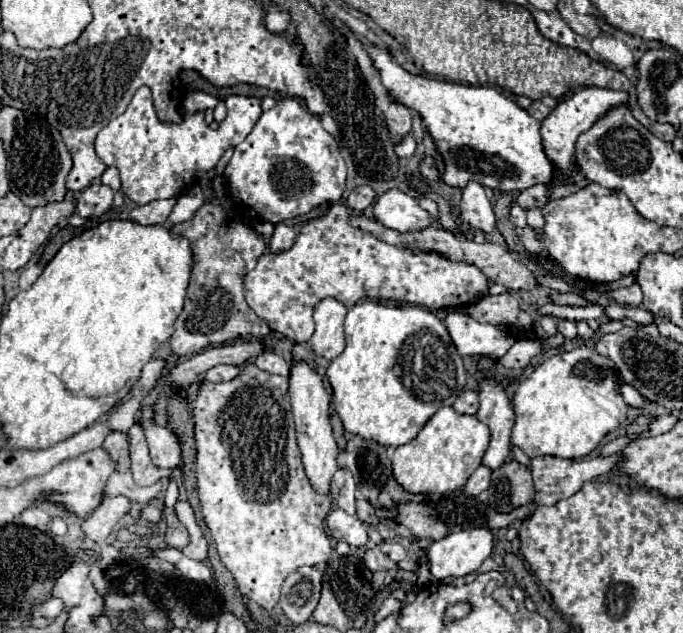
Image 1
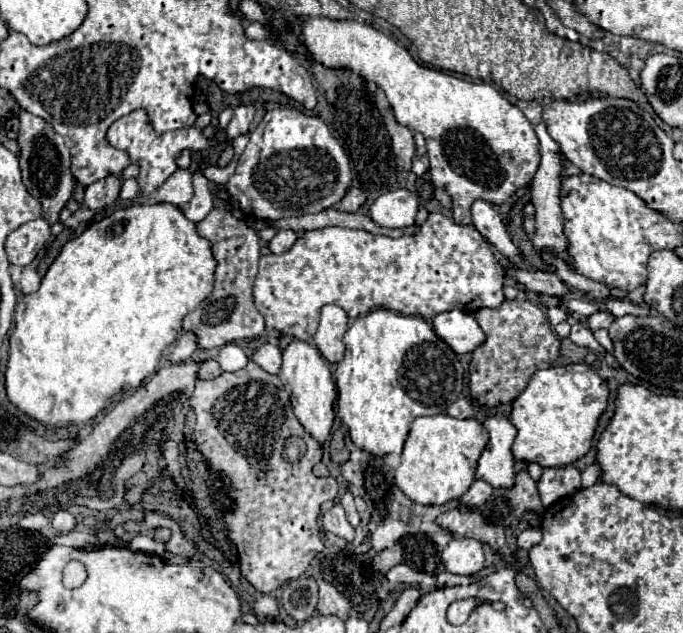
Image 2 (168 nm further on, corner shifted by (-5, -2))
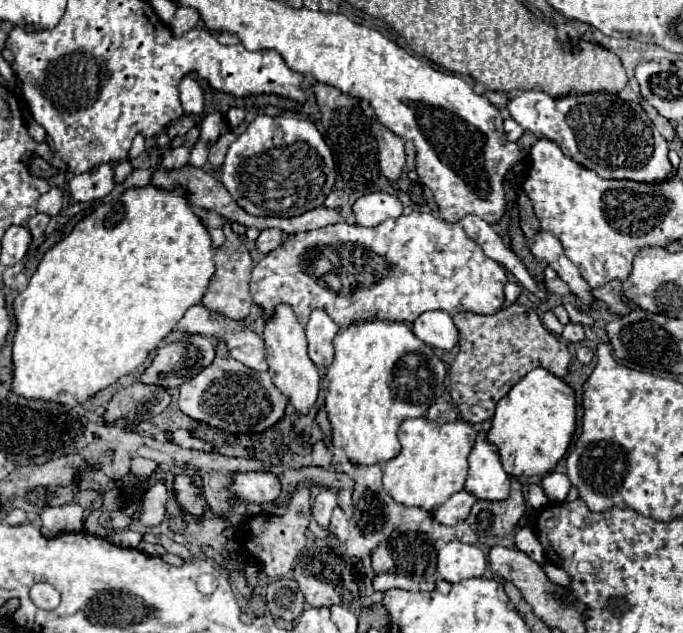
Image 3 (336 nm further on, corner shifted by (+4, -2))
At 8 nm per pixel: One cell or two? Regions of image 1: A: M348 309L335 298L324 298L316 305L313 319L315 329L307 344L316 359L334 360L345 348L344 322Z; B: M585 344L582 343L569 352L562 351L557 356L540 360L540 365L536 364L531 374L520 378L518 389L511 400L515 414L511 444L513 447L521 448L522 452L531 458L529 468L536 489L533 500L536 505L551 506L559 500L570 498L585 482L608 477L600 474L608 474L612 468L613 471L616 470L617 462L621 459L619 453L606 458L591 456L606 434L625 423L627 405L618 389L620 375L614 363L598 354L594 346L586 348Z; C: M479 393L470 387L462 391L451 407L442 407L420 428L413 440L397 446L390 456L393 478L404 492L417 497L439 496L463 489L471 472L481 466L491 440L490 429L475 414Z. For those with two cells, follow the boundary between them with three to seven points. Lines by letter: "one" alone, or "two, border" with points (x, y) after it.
A: one
B: two, border (590, 456), (577, 459), (553, 455), (531, 458)
C: two, border (450, 407), (459, 413), (474, 415)

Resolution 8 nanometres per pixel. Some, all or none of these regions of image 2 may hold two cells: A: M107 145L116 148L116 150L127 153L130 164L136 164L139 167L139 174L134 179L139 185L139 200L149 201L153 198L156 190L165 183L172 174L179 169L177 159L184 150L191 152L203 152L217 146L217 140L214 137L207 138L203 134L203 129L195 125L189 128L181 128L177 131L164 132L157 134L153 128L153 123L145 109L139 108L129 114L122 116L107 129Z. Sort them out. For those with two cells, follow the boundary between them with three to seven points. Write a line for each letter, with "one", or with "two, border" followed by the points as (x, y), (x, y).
A: one

